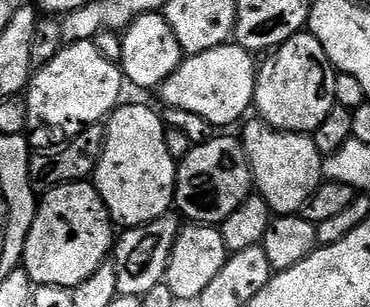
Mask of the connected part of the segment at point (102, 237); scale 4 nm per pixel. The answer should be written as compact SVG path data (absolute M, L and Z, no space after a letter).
M91 180L67 181L64 185L56 185L47 190L39 198L36 207L36 218L30 227L30 235L24 244L22 267L30 275L33 286L53 285L59 289L73 290L77 285L90 279L102 262L109 260L114 249L114 222L108 213L102 195L98 195L95 184Z

